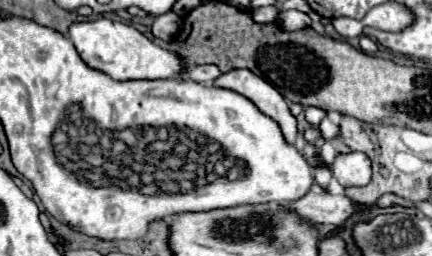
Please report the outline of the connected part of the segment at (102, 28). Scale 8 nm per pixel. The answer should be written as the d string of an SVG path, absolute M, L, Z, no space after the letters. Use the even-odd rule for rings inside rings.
M98 18L88 22L74 22L66 32L68 40L74 44L80 58L94 70L108 74L114 80L156 80L156 78L176 78L180 76L182 64L174 52L168 52L140 34L134 26Z

